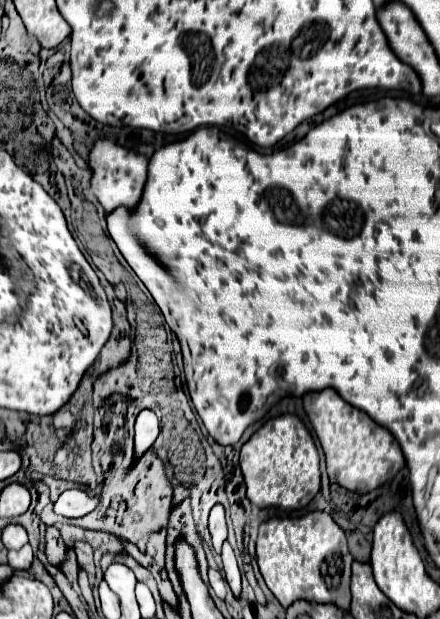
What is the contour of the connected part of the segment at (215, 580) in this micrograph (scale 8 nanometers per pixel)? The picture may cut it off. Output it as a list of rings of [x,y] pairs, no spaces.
[[[209,569],[209,585],[213,587],[213,591],[217,593],[217,597],[219,597],[219,599],[225,599],[225,593],[227,593],[227,583],[225,583],[225,579],[221,577],[221,573],[219,573],[219,571]]]

